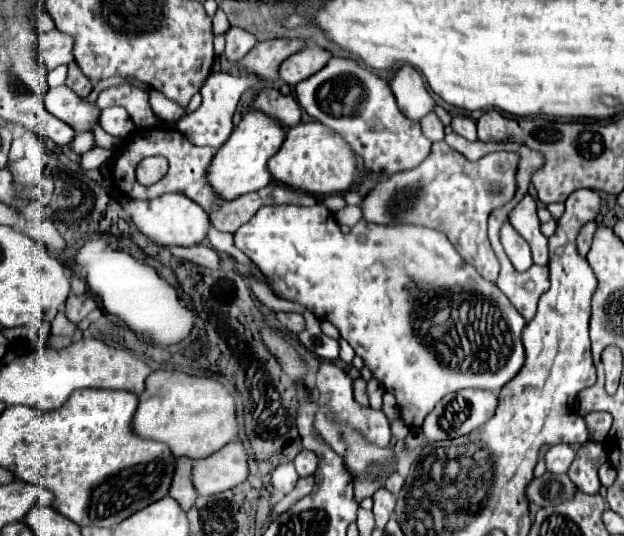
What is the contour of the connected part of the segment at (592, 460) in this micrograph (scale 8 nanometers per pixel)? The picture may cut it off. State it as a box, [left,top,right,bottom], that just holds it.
[569,442,605,494]

